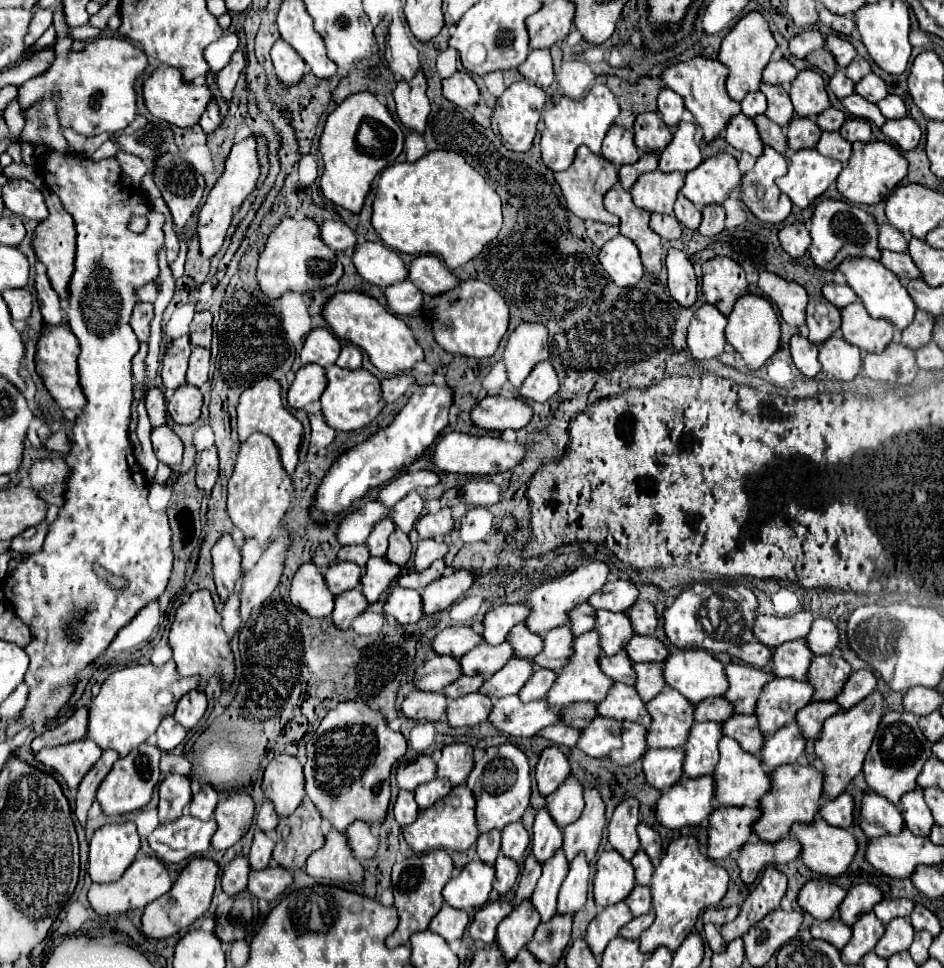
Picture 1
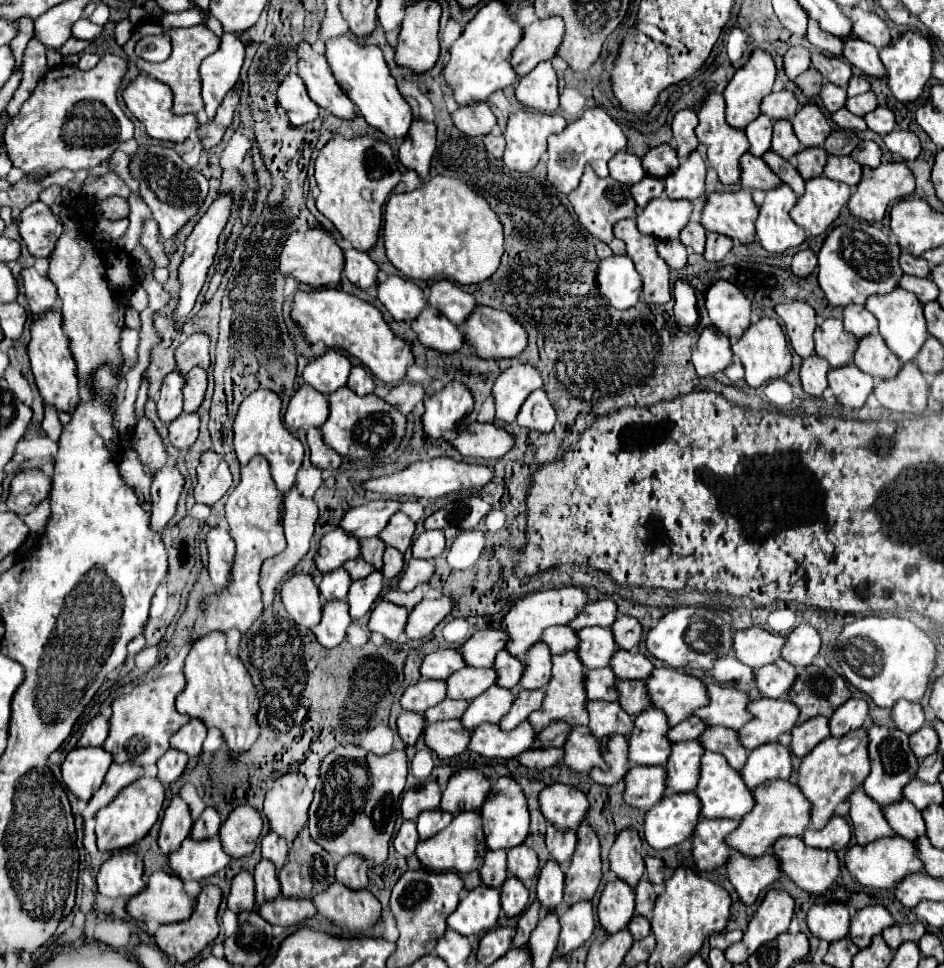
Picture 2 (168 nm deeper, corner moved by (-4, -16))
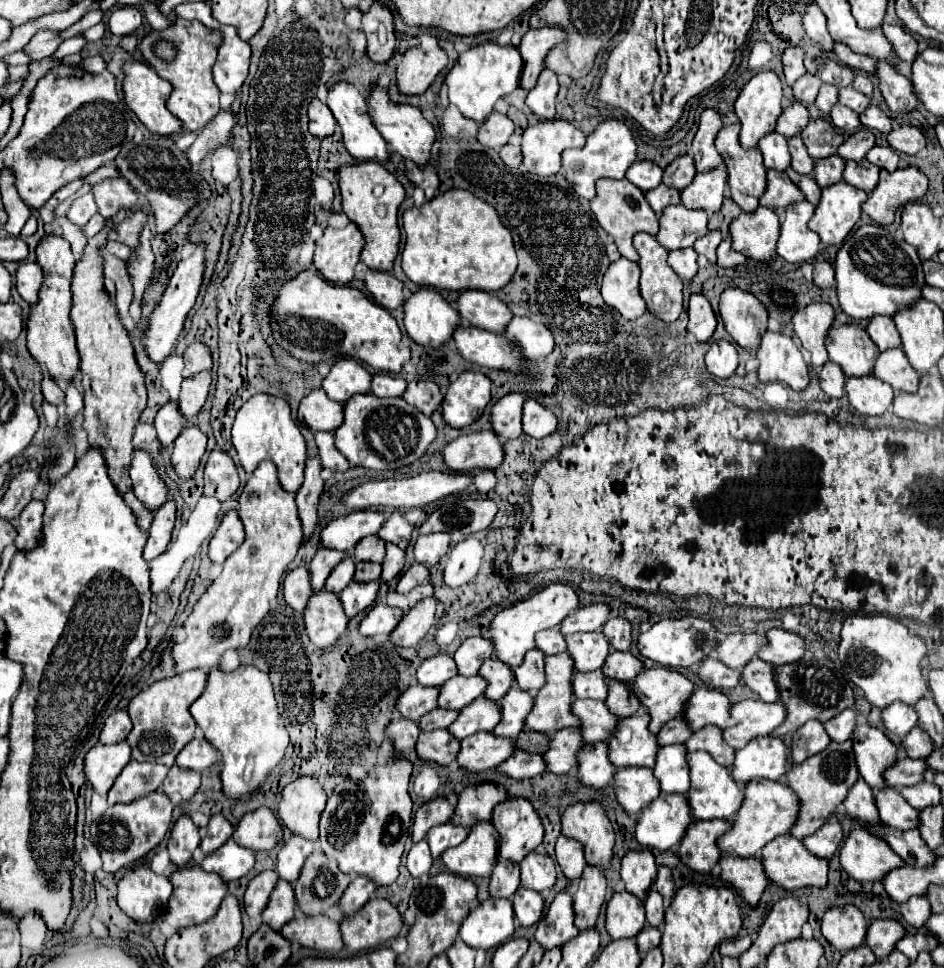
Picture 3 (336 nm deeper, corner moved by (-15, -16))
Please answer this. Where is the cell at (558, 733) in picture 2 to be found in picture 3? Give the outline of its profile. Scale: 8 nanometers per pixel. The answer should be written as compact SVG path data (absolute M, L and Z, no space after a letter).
M521 730L519 736L515 738L515 748L517 750L525 750L525 752L535 752L541 754L547 750L549 738L541 736L539 732L531 732L531 730Z

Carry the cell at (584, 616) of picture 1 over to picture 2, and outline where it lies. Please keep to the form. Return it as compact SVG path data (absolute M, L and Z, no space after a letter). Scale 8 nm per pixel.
M552 626L546 628L542 634L542 642L546 642L552 650L552 654L564 654L576 648L576 644L580 644L576 630L568 628L568 626Z

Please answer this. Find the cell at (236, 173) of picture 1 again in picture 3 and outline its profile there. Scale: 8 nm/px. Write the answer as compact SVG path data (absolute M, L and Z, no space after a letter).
M199 244L197 250L187 258L181 260L173 272L173 276L169 278L169 284L165 288L165 292L161 294L159 304L155 306L155 310L149 316L147 328L145 328L145 338L143 338L143 350L149 356L149 360L153 360L155 364L161 364L165 356L171 354L173 344L177 340L177 336L183 330L185 318L189 314L189 310L193 308L197 294L199 294L199 286L203 282L203 268L205 268L205 244Z

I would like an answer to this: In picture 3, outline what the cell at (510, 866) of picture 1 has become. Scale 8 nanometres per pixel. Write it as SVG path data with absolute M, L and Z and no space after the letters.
M519 888L513 894L513 910L523 928L533 926L541 920L543 916L543 898L539 892L529 890L529 888Z

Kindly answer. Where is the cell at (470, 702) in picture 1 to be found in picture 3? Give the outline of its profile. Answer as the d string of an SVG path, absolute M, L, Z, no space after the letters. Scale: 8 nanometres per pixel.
M447 730L421 732L415 752L423 762L435 762L439 766L449 766L457 758L459 740L451 738Z

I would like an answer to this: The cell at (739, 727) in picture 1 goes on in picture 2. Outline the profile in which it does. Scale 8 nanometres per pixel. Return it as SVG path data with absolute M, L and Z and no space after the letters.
M712 726L700 736L700 742L706 750L724 754L728 764L736 770L744 768L744 760L748 760L748 750L740 744L740 738L736 736L736 732L732 732L728 728Z

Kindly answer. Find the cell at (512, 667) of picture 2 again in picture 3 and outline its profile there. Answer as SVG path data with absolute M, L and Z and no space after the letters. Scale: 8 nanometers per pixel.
M495 656L481 664L479 676L483 676L487 680L487 688L485 688L483 696L487 700L495 700L495 702L499 702L505 696L505 692L511 688L511 684L513 684L511 668L507 664L495 660Z

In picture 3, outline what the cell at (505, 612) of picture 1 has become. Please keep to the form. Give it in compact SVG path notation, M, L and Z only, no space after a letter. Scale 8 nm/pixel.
M481 636L477 638L467 638L459 650L453 654L453 660L459 668L459 676L475 676L481 662L485 658L493 656L493 648L491 648L491 640L485 640Z

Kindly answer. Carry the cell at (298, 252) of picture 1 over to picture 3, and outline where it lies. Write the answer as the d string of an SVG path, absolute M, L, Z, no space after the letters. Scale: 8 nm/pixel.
M349 222L345 228L327 226L325 234L315 244L313 264L327 282L349 284L363 244L365 240L357 224Z

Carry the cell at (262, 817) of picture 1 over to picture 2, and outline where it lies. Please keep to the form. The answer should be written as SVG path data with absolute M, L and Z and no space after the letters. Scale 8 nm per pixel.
M268 832L262 838L262 856L266 860L270 860L276 868L282 868L282 864L286 862L288 856L288 844L284 838L280 838L276 832Z

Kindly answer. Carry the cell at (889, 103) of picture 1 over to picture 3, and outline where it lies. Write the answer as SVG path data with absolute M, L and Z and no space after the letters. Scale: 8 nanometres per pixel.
M869 106L867 112L861 112L859 114L859 120L869 130L877 130L881 134L889 134L891 132L891 120L877 106Z

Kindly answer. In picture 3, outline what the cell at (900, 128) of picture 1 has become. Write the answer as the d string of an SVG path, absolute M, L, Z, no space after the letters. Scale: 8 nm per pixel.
M897 126L887 134L887 142L893 150L903 154L919 154L925 148L925 136L915 126Z

